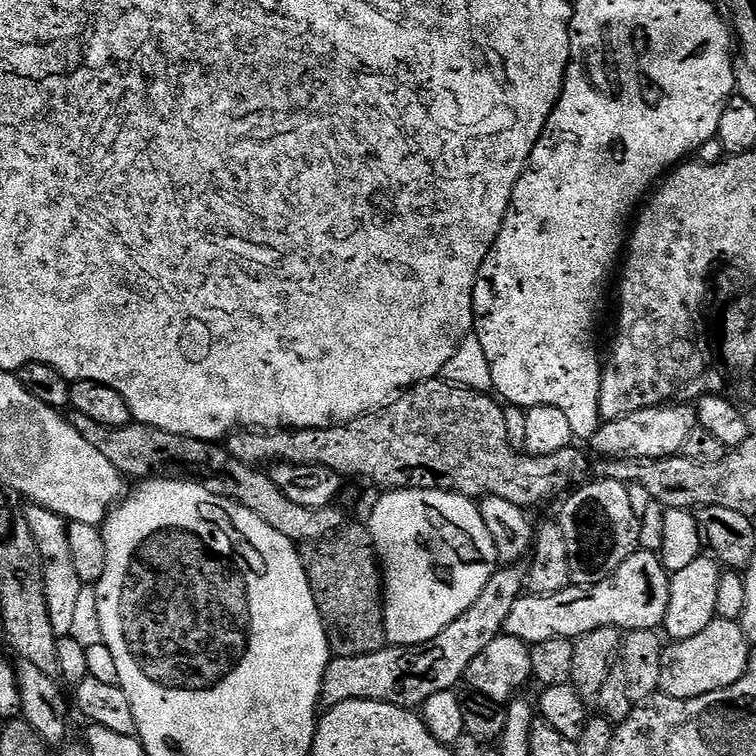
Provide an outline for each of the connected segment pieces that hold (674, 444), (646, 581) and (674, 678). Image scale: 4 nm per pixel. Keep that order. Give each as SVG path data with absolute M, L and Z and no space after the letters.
M665 402L654 408L634 410L617 420L606 420L600 425L600 429L592 435L590 447L597 452L597 457L609 460L661 460L667 456L681 455L686 446L686 438L690 430L694 430L696 423L696 409L688 402Z
M644 551L633 552L613 576L597 584L569 586L549 596L521 596L510 609L504 632L531 646L546 642L552 636L575 641L576 637L599 628L618 628L625 633L659 629L666 618L666 608L670 606L670 573L655 551Z
M714 619L702 634L669 643L662 654L660 692L670 698L698 698L726 686L734 686L748 669L750 643L741 625L734 620Z

